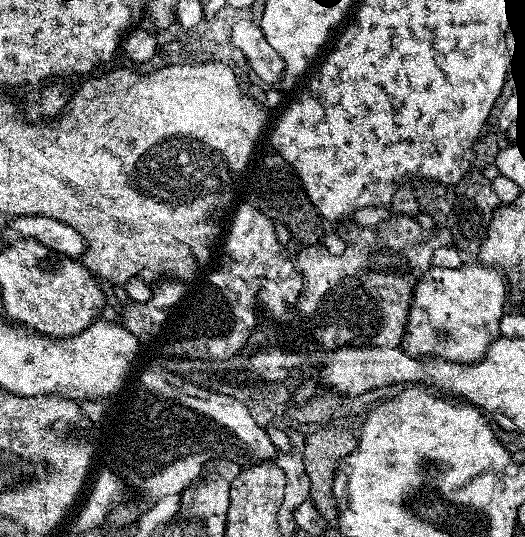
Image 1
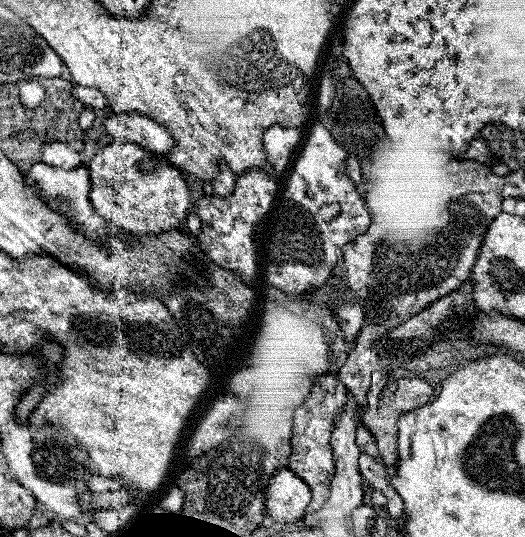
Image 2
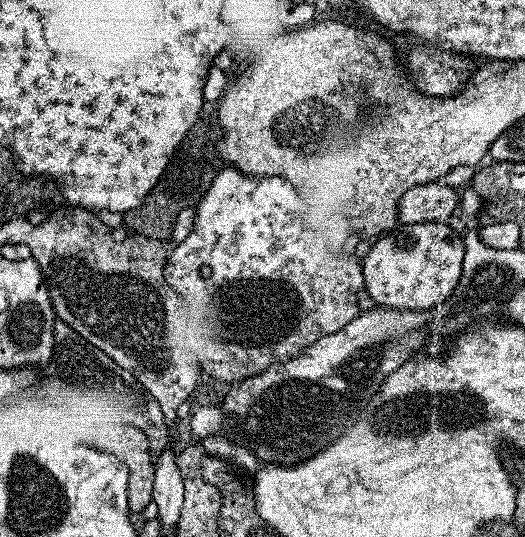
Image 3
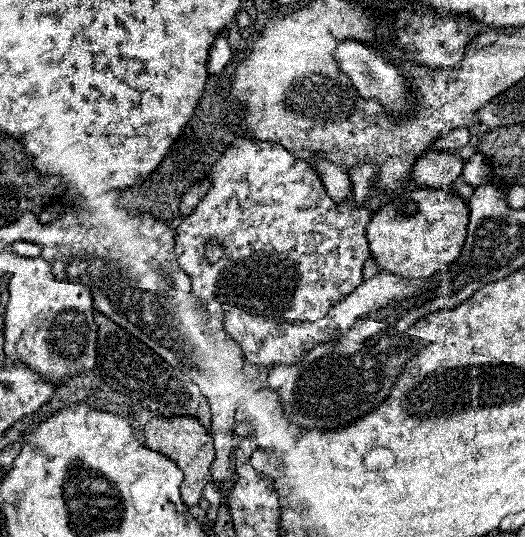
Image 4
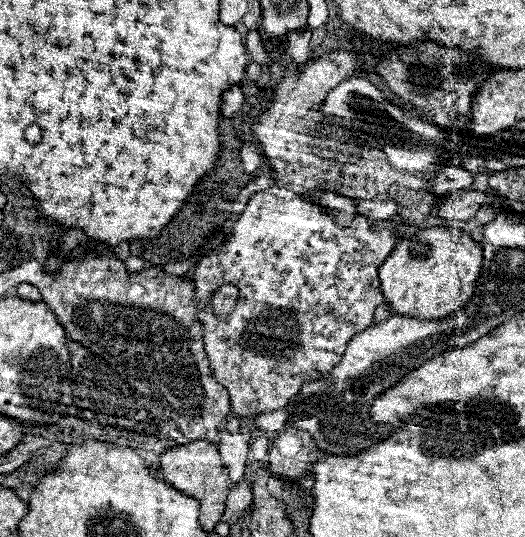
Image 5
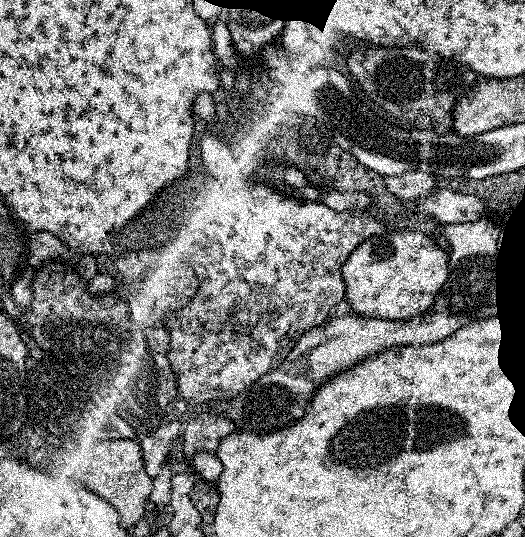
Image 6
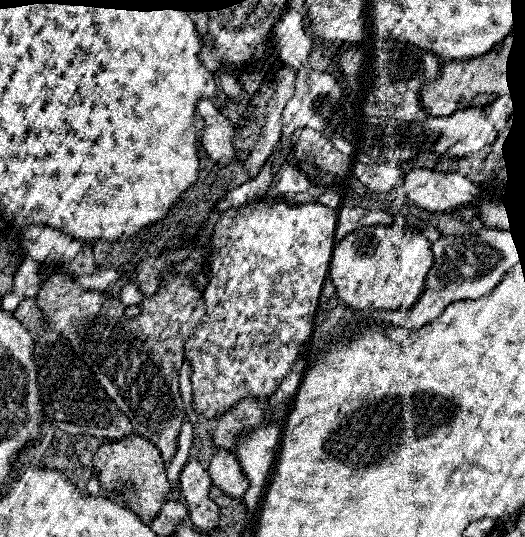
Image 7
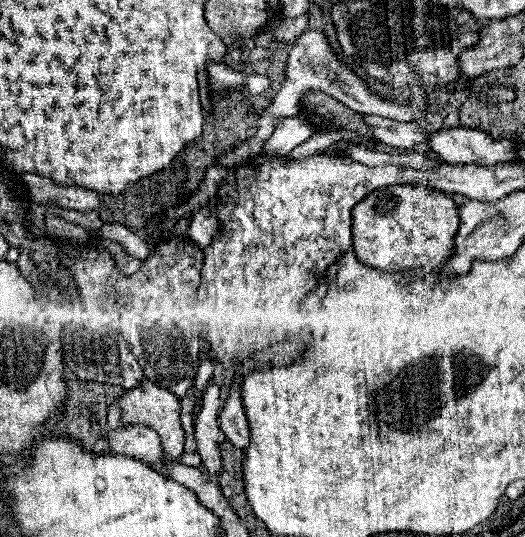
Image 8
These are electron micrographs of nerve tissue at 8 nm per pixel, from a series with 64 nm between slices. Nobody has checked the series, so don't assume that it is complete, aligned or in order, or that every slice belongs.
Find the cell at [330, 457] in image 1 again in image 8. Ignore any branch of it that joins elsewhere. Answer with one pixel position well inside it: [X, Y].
[151, 405]

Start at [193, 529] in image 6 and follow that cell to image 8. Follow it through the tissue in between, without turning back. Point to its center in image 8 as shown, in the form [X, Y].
[208, 435]

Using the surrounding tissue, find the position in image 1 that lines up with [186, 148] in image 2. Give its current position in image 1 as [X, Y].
[87, 242]

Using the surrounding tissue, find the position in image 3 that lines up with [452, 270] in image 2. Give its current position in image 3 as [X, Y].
[80, 316]

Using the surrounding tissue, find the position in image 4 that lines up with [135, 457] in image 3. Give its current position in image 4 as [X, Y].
[186, 452]

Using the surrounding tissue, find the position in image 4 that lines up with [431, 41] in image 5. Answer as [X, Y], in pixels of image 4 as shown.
[427, 1]

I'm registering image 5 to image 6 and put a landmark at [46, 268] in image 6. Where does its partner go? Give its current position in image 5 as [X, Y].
[81, 259]

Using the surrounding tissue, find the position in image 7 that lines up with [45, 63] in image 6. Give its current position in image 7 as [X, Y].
[33, 77]

